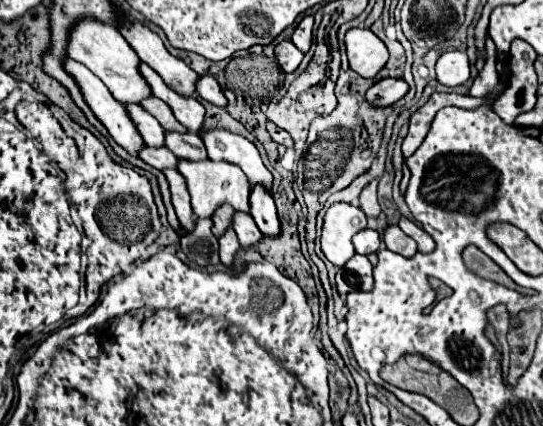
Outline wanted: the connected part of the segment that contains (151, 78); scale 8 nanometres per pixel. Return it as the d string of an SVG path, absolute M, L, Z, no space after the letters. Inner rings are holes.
M142 63L142 75L146 75L146 81L150 83L154 97L162 99L164 103L170 105L170 109L174 111L176 119L192 133L198 133L202 123L204 123L204 107L200 105L198 99L190 99L190 97L182 97L176 91L172 91L162 77L152 71L152 67L148 67L146 63Z

